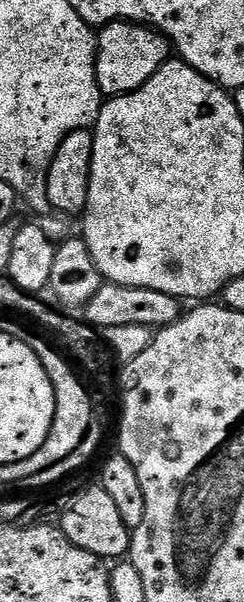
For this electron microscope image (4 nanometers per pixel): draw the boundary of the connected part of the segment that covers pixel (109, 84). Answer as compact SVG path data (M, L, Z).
M111 22L102 27L98 31L95 48L95 71L99 91L104 96L114 96L141 88L141 84L145 84L145 80L152 78L163 63L168 61L172 50L171 43L150 26L137 22Z

